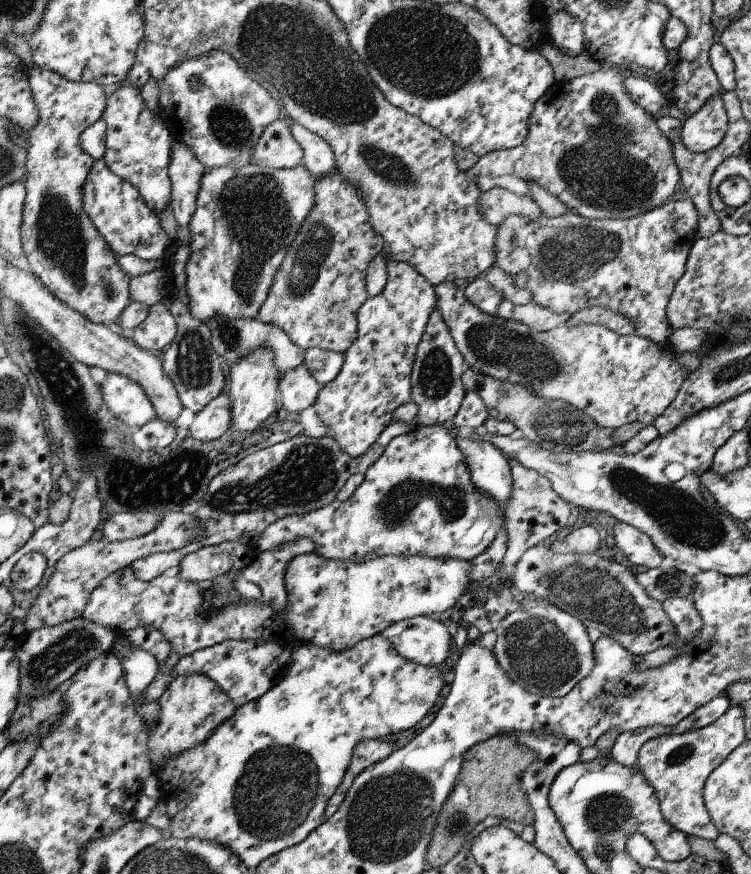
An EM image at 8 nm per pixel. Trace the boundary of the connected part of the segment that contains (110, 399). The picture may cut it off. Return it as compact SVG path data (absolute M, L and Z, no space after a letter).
M107 373L100 393L109 410L130 430L141 428L156 416L145 391L126 376Z

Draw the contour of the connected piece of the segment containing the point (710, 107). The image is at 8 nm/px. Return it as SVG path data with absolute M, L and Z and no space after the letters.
M720 96L709 98L697 113L683 118L681 139L690 152L705 152L721 142L727 130L727 118Z

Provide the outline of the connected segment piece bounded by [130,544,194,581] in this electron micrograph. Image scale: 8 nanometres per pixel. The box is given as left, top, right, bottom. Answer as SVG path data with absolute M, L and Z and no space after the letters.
M189 544L182 549L175 549L169 552L150 554L150 556L140 558L130 564L134 574L143 581L151 580L161 575L163 570L177 566L179 561L187 554L191 553L194 546Z

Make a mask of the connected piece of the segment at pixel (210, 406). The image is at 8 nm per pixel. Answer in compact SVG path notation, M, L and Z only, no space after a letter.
M221 392L194 414L188 430L195 440L207 442L207 440L219 438L221 434L227 432L230 422L230 400L225 393Z

